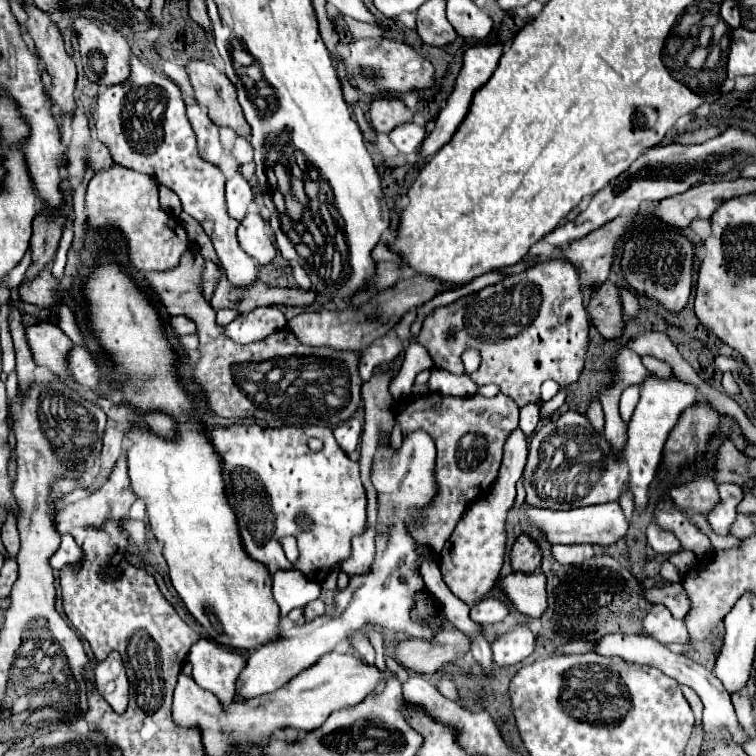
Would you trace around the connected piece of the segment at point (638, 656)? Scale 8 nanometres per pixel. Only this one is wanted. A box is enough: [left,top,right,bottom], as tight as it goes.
[594,635,746,745]

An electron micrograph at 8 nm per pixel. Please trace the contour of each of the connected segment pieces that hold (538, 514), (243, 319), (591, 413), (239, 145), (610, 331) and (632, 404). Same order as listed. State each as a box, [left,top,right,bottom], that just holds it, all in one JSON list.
[[528,501,628,545],[226,307,286,345],[586,399,604,430],[230,137,254,165],[588,281,624,339],[619,385,640,425]]

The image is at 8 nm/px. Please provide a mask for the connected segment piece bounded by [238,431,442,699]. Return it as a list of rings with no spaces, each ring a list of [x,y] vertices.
[[[414,431],[410,435],[402,437],[402,445],[398,449],[394,449],[390,443],[380,443],[378,451],[374,455],[374,465],[372,465],[372,483],[376,487],[378,493],[378,523],[376,523],[376,555],[374,561],[370,565],[368,573],[362,575],[352,575],[348,585],[344,589],[338,589],[338,593],[334,595],[334,607],[332,611],[312,619],[312,621],[304,621],[302,625],[294,625],[288,631],[280,631],[280,635],[276,639],[272,639],[270,643],[258,647],[256,651],[250,653],[248,657],[248,665],[246,669],[240,673],[238,679],[238,697],[240,699],[250,699],[250,697],[258,697],[264,693],[272,693],[276,689],[280,689],[282,685],[286,685],[292,677],[296,677],[298,673],[302,673],[304,669],[308,669],[310,665],[314,665],[322,655],[334,651],[334,647],[342,641],[348,641],[348,637],[364,627],[380,627],[380,629],[388,629],[388,631],[398,631],[404,633],[410,639],[424,639],[430,641],[438,631],[440,631],[440,623],[436,619],[432,621],[420,621],[420,619],[412,619],[410,611],[414,609],[414,595],[416,593],[428,593],[426,583],[420,575],[420,563],[422,563],[422,555],[418,553],[418,549],[428,549],[426,545],[418,543],[412,535],[410,535],[410,527],[412,525],[422,525],[426,521],[426,509],[432,505],[436,493],[438,493],[438,483],[436,483],[436,473],[434,473],[434,465],[436,465],[436,445],[430,439],[428,433],[424,431]]]

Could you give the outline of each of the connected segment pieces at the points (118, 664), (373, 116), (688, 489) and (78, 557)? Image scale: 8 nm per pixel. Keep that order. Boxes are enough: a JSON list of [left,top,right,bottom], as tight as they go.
[[94,651,130,713],[370,99,412,133],[670,475,718,515],[50,533,84,569]]

